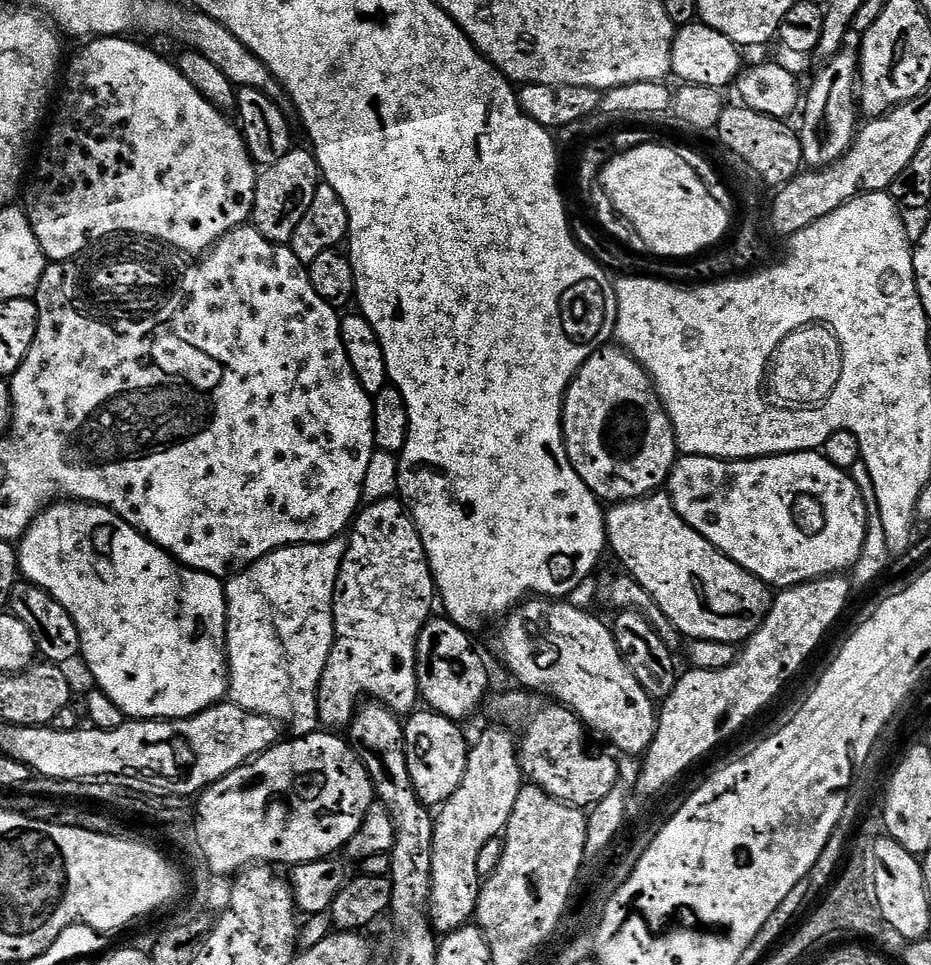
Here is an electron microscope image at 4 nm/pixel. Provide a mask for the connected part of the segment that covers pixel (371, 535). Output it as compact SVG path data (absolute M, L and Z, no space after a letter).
M399 499L368 504L357 515L347 542L348 549L336 579L336 601L332 607L336 641L318 692L320 723L328 730L340 730L343 724L344 727L351 725L358 705L365 698L385 704L397 714L411 713L417 707L421 694L416 677L416 643L424 624L433 615L432 603L435 605L438 600L420 532Z

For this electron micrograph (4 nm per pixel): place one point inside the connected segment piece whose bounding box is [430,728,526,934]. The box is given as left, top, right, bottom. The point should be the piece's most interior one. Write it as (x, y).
(480, 809)

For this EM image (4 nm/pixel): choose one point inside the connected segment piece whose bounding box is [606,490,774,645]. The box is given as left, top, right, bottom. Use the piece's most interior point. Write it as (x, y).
(707, 596)

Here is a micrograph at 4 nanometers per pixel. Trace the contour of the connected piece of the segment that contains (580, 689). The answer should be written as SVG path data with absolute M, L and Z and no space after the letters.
M560 598L521 603L500 628L504 664L526 687L549 692L553 701L571 708L589 729L597 728L614 747L621 748L621 753L639 757L654 742L657 705L626 666L611 627L568 603L572 602Z

